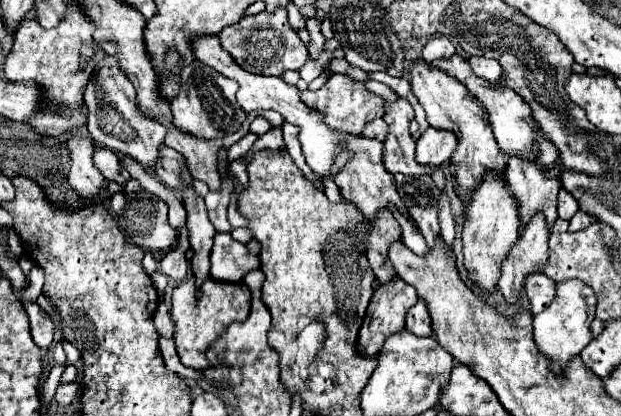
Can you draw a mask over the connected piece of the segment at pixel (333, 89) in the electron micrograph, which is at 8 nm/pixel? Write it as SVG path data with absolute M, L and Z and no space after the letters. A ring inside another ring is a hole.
M340 73L332 75L320 91L302 91L300 97L306 105L326 113L324 121L330 125L330 129L346 131L346 133L354 133L354 135L362 135L362 129L368 121L384 115L384 99L382 97L368 91L364 87L364 83L354 81L348 75L340 75Z

